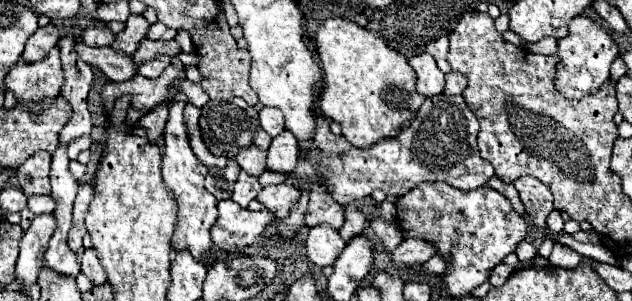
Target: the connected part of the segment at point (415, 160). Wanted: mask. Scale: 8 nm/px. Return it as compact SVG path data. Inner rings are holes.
M436 94L426 98L426 102L416 112L416 118L408 128L402 128L400 136L380 140L368 148L356 148L344 140L344 136L334 136L328 128L324 116L314 112L316 118L316 134L304 144L298 156L298 164L294 168L294 176L300 178L300 186L304 186L304 194L300 202L296 202L286 218L280 218L274 226L276 236L290 240L304 226L304 214L308 208L308 186L316 182L324 192L332 194L332 198L346 206L354 200L366 198L372 190L380 188L384 194L404 196L420 182L444 180L458 190L474 190L486 184L494 176L494 166L480 158L478 154L478 120L472 110L466 106L462 96L446 96ZM318 150L320 160L318 166L310 164L306 152Z

